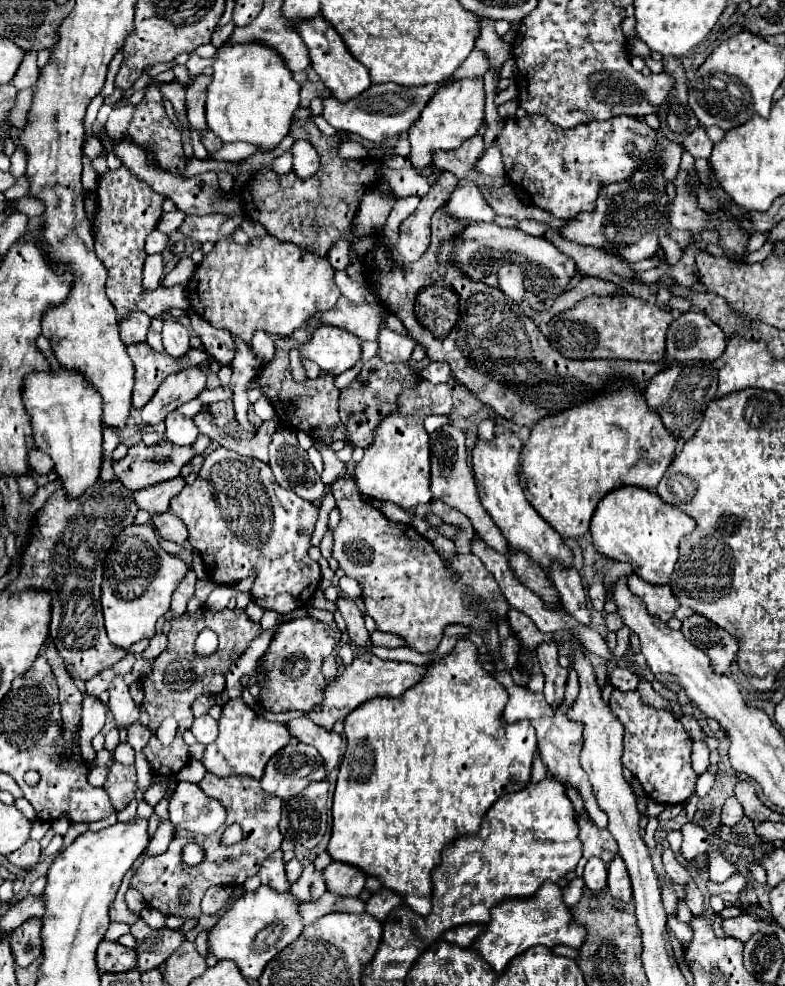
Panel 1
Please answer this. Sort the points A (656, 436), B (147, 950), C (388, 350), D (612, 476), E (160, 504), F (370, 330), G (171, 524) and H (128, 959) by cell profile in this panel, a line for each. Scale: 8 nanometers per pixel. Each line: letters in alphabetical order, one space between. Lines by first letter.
A D
B
C
E
F
G
H

